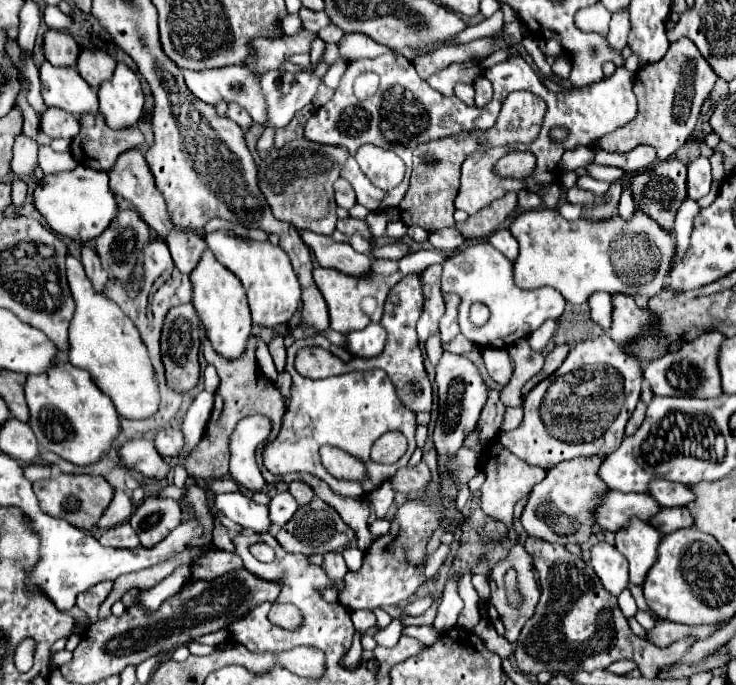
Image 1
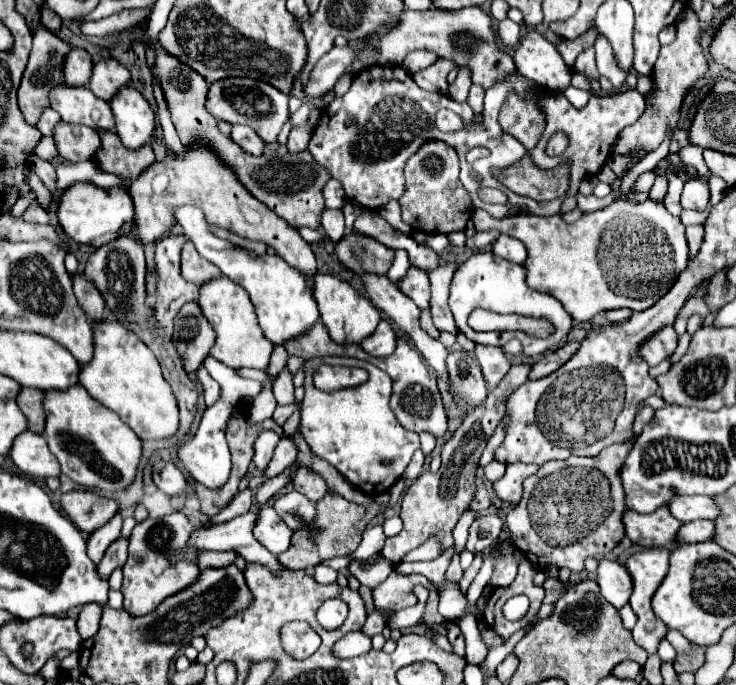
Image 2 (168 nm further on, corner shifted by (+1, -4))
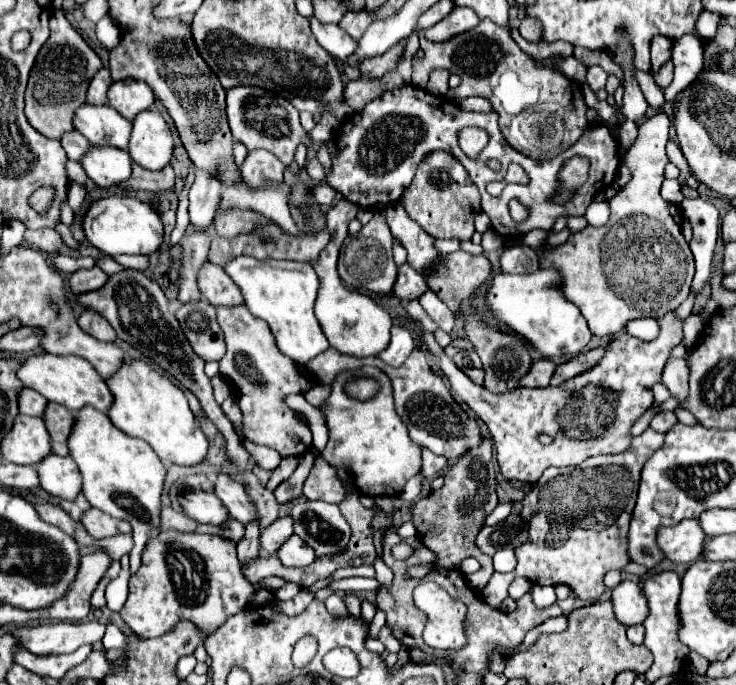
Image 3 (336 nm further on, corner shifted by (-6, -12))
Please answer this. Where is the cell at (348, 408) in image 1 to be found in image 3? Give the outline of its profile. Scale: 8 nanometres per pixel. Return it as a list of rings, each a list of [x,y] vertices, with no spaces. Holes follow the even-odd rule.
[[[363,366],[357,370],[345,370],[337,374],[331,384],[329,398],[319,408],[329,428],[329,442],[321,452],[321,456],[333,468],[339,468],[339,464],[347,464],[347,468],[351,468],[351,476],[355,478],[355,488],[361,494],[371,498],[377,498],[377,496],[395,498],[401,494],[407,480],[421,470],[421,446],[411,444],[407,436],[407,428],[401,424],[401,418],[397,416],[393,406],[391,382],[379,368]],[[357,376],[371,376],[379,380],[381,390],[373,400],[359,402],[345,396],[343,384]]]

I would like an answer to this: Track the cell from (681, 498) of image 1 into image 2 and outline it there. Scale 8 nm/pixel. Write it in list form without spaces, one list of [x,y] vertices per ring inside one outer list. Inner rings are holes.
[[[676,496],[670,504],[670,512],[682,522],[694,522],[718,518],[720,508],[710,496]]]

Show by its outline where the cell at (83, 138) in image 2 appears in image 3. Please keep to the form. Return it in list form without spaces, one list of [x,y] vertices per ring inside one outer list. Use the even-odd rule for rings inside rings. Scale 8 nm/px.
[[[91,146],[83,156],[85,174],[101,188],[109,188],[131,176],[131,158],[127,150],[111,146]]]

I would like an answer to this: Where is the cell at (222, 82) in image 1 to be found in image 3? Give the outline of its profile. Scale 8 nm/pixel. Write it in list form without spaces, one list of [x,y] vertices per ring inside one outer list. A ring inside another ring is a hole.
[[[235,86],[227,90],[227,120],[233,138],[243,142],[247,150],[265,148],[273,152],[283,164],[293,162],[295,148],[299,146],[299,142],[307,142],[307,146],[311,144],[299,122],[299,110],[295,110],[295,106],[283,96],[275,96],[263,88]]]

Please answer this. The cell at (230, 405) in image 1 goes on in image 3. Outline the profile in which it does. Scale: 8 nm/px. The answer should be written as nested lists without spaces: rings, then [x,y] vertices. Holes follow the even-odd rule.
[[[231,516],[231,520],[227,520],[227,524],[223,524],[223,526],[207,524],[207,534],[217,534],[217,536],[223,536],[223,538],[239,542],[243,538],[243,524],[239,524],[239,520],[235,520]]]

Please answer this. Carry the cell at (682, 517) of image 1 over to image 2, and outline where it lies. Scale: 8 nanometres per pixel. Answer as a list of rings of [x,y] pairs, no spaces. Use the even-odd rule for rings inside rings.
[[[696,520],[692,524],[684,524],[680,528],[678,542],[680,544],[694,544],[694,542],[706,542],[712,540],[716,534],[716,528],[710,520]]]

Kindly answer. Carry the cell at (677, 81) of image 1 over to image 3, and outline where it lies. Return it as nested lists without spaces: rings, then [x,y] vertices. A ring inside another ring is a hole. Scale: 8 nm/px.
[[[669,60],[669,62],[667,62],[665,66],[661,66],[661,70],[655,74],[655,82],[661,89],[668,87],[673,80],[673,68],[675,68],[675,64],[673,64],[673,60]]]

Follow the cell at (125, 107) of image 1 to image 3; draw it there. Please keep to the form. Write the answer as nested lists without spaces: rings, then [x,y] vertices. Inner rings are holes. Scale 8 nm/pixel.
[[[147,110],[135,116],[129,154],[133,162],[147,170],[159,170],[169,164],[173,154],[173,136],[159,112]]]

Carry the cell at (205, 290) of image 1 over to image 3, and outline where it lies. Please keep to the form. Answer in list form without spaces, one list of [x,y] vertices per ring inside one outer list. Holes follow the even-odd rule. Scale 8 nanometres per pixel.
[[[245,304],[235,308],[217,308],[217,322],[227,342],[227,354],[219,360],[219,366],[221,374],[233,382],[231,386],[243,412],[245,438],[277,450],[281,458],[307,452],[311,448],[311,430],[283,404],[283,398],[287,394],[305,394],[313,386],[311,376],[303,376],[297,370],[297,364],[279,352],[267,324],[251,316]]]

